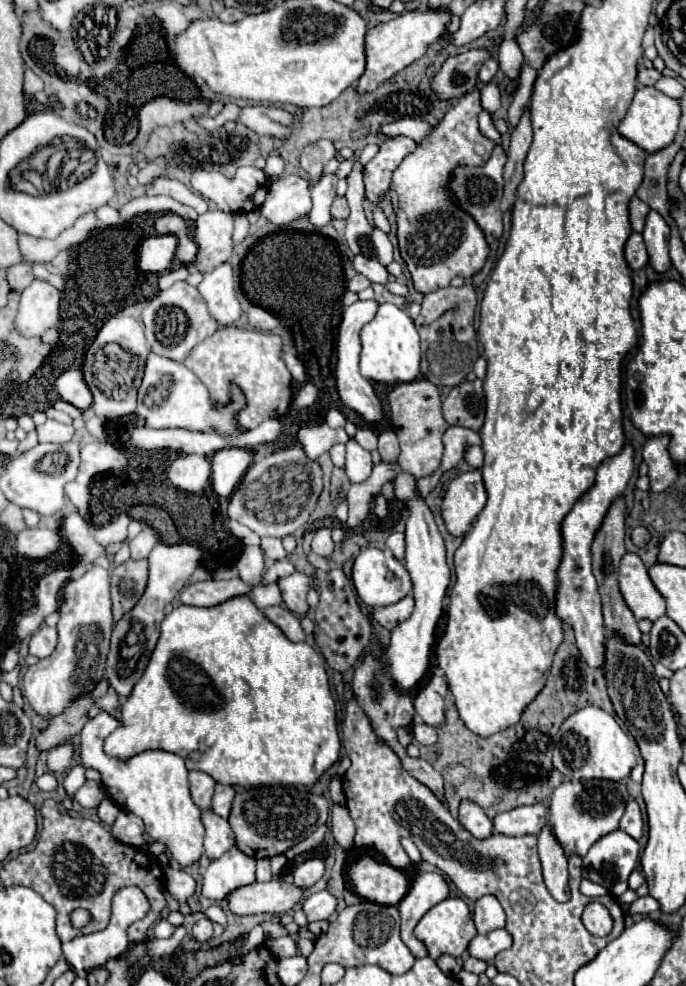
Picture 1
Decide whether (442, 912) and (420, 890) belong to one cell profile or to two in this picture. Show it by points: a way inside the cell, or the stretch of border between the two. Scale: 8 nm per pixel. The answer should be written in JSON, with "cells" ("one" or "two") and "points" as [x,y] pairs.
{"cells":"two","points":[[428,956],[427,948],[415,937],[413,931],[421,917],[431,907],[448,899],[451,895]]}

